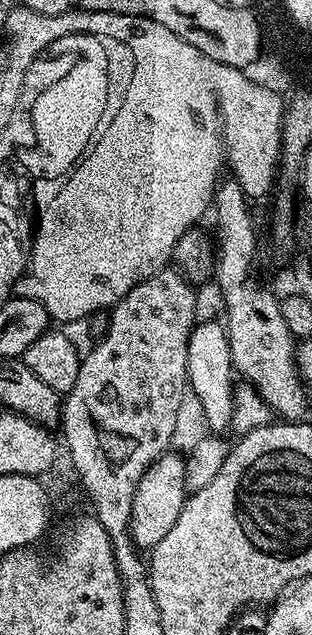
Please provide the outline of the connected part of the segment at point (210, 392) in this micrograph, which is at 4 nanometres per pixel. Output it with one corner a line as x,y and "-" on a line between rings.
208,320
197,323
190,334
188,343
188,378
187,387
196,395
200,408
204,411
204,420
211,431
223,433
223,428
229,427
232,420
232,389
234,387
234,369
228,333
223,323
215,324

